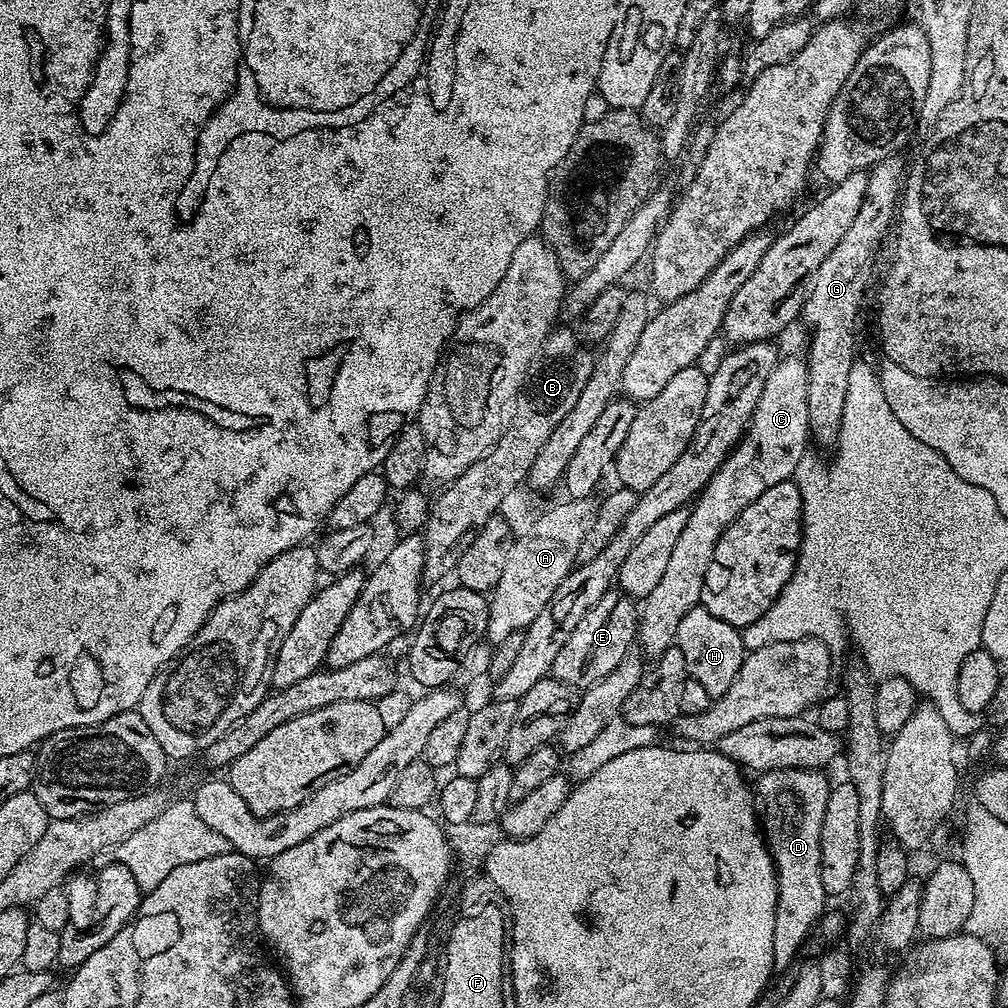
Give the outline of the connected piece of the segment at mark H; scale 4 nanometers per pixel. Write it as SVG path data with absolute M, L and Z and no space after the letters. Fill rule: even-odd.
M702 606L694 607L686 618L678 624L674 646L682 650L682 658L686 658L686 670L689 677L702 682L706 694L718 698L730 690L730 684L738 674L746 655L744 638L741 629L730 626L730 622L722 622L722 618L714 618L710 610Z

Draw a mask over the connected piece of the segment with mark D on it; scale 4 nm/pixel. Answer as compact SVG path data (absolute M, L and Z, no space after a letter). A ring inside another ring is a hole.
M776 768L773 772L765 772L759 777L760 780L754 784L754 792L762 805L762 831L768 846L768 852L772 855L772 861L776 867L776 881L778 882L778 906L776 907L776 925L774 926L774 965L777 969L784 968L800 952L804 939L813 935L817 922L826 911L826 897L822 886L822 818L826 815L826 798L830 791L830 783L824 777L825 773L820 770L809 770L807 768Z

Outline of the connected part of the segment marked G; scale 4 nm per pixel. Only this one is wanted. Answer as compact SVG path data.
M903 155L888 156L882 162L875 164L868 172L866 182L866 198L862 198L862 207L854 222L850 222L850 230L842 234L842 242L826 254L822 266L818 266L806 288L804 297L803 323L808 323L812 337L808 340L808 393L806 406L810 406L810 426L808 427L811 439L816 440L822 447L831 449L836 439L840 437L842 426L842 406L846 406L846 382L850 382L850 366L857 357L856 352L856 319L860 316L860 303L864 300L864 291L872 280L872 267L876 264L876 255L884 244L884 239L889 239L890 231L894 226L894 219L898 214L898 203L902 195L902 185L906 179L906 160Z

